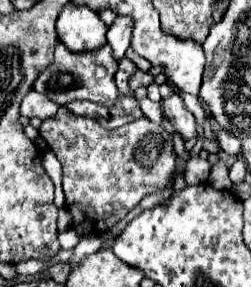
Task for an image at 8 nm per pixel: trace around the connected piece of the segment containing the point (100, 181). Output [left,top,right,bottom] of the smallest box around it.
[40,107,176,237]

